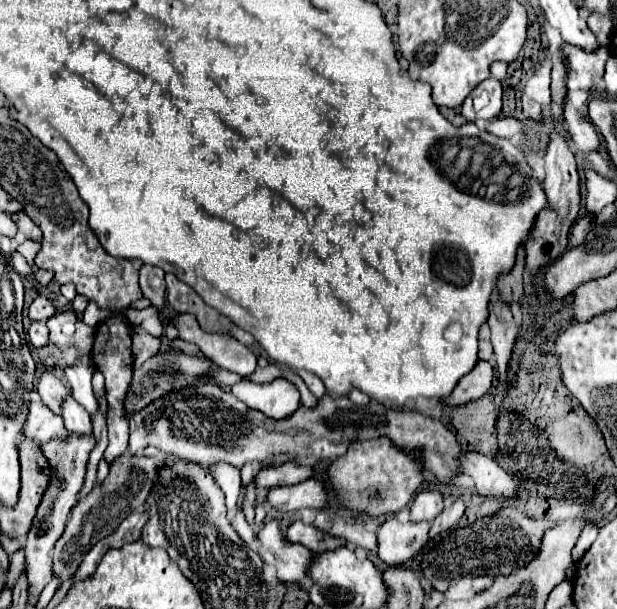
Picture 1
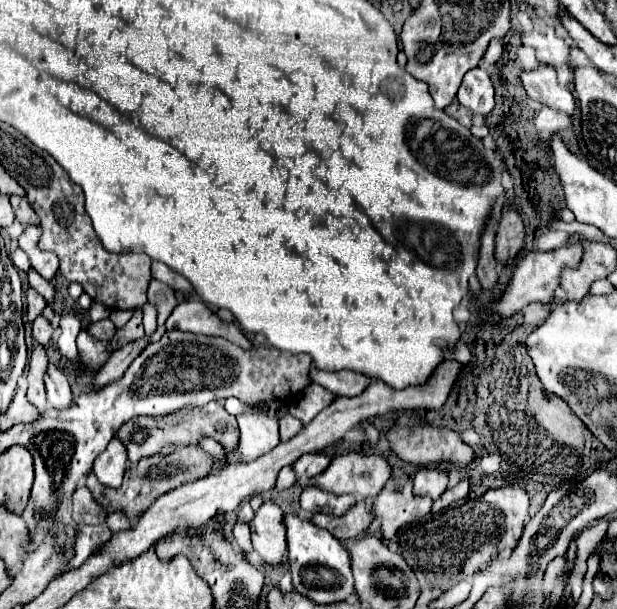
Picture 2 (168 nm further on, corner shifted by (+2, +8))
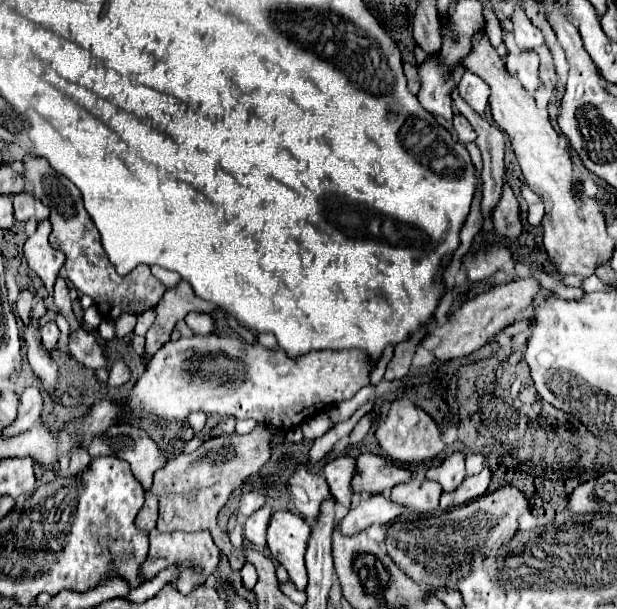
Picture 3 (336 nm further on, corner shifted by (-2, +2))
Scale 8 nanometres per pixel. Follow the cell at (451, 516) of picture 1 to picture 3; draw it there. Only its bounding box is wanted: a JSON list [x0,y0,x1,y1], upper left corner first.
[440,468,490,510]

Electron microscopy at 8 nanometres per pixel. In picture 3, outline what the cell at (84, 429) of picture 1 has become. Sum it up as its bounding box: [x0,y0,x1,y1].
[22,326,58,396]

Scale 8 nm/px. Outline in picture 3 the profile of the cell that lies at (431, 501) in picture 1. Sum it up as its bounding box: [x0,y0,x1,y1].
[426,452,464,492]

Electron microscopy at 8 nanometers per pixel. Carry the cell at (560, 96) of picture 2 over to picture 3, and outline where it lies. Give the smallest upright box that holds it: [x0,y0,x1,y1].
[504,52,544,92]

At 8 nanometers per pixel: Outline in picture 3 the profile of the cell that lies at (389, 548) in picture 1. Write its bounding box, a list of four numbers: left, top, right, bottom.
[390,480,442,514]

